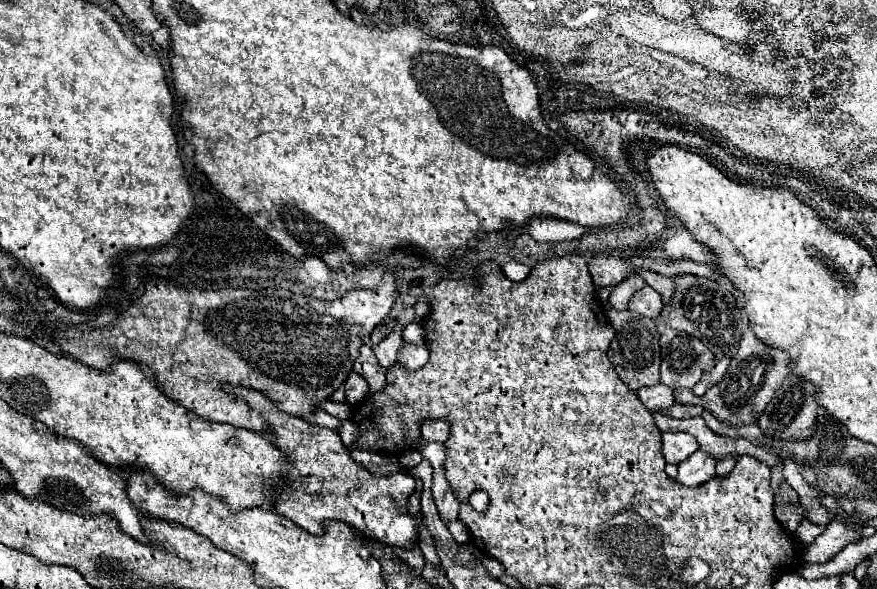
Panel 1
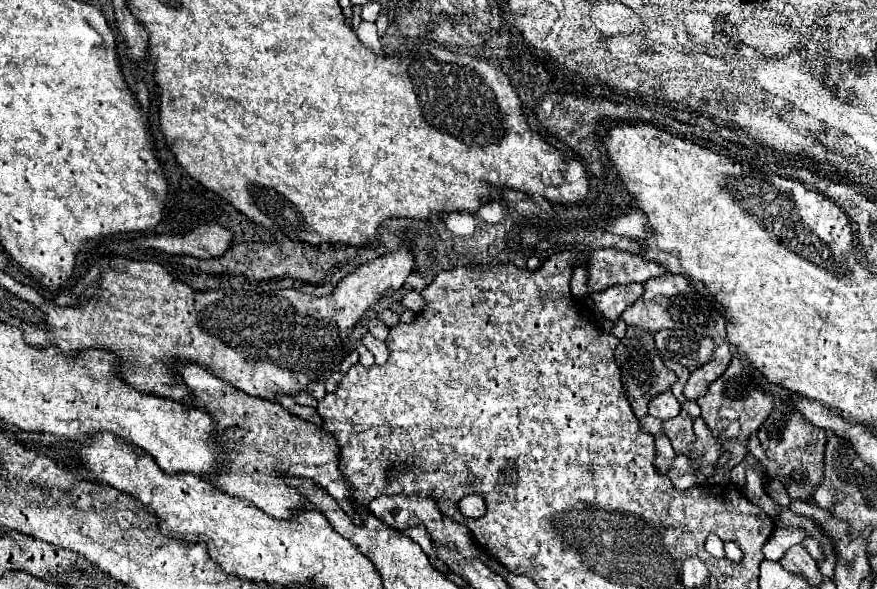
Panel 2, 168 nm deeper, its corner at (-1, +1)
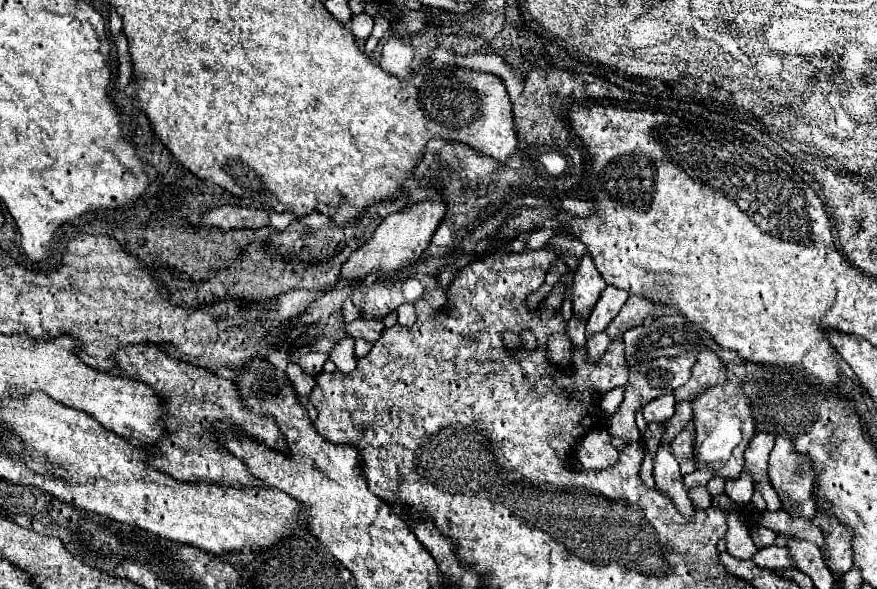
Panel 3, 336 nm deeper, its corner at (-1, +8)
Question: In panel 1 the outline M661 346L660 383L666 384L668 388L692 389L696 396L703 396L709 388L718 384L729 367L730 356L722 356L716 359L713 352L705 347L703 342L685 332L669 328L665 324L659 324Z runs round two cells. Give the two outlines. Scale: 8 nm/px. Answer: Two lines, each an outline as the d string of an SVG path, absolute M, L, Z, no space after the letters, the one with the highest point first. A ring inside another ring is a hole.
M659 324L660 383L668 388L695 387L703 372L716 365L716 357L703 342L685 332Z
M722 356L722 358L718 359L716 361L716 365L713 366L713 368L706 370L706 372L703 372L699 382L695 383L695 387L692 388L693 394L696 396L703 396L709 388L718 384L725 375L727 367L729 367L729 363L730 356Z

